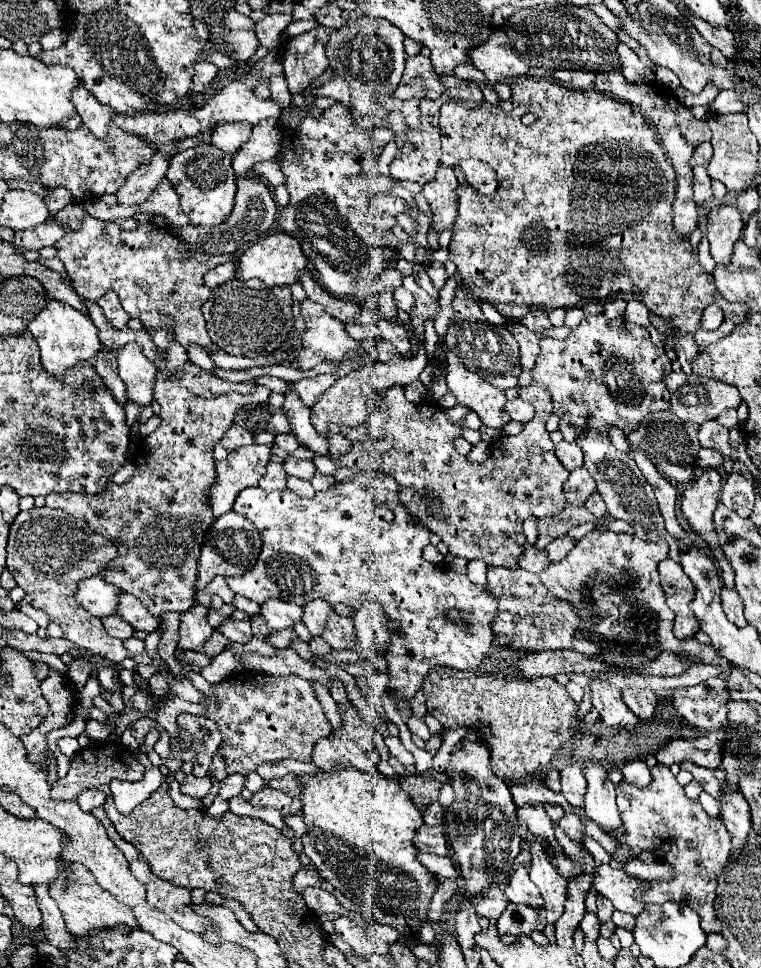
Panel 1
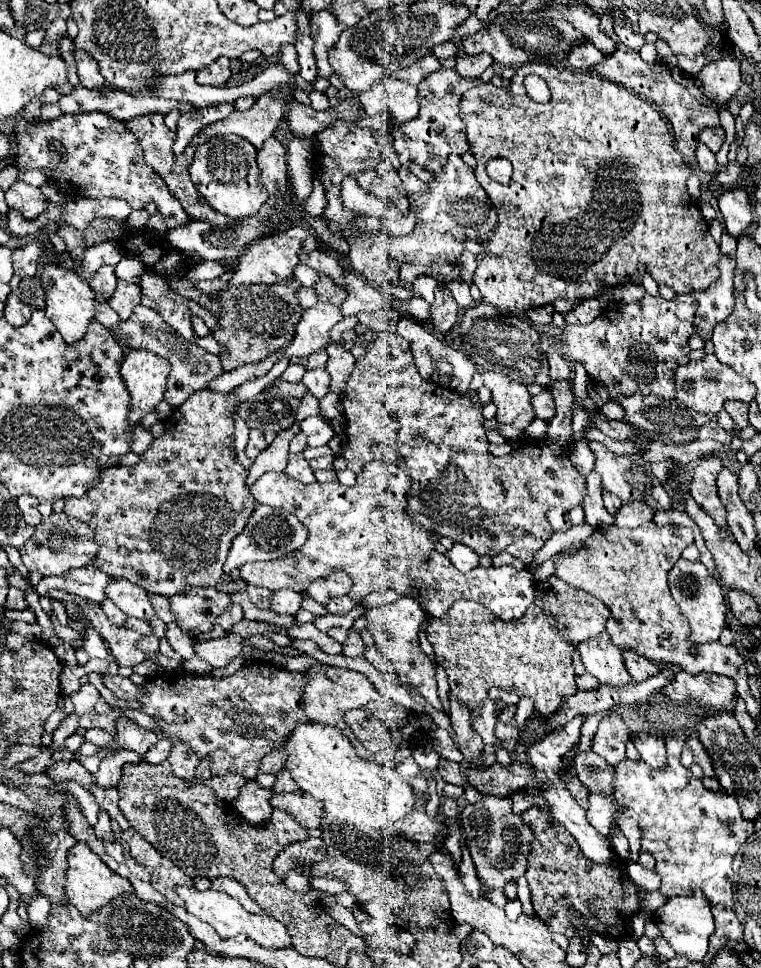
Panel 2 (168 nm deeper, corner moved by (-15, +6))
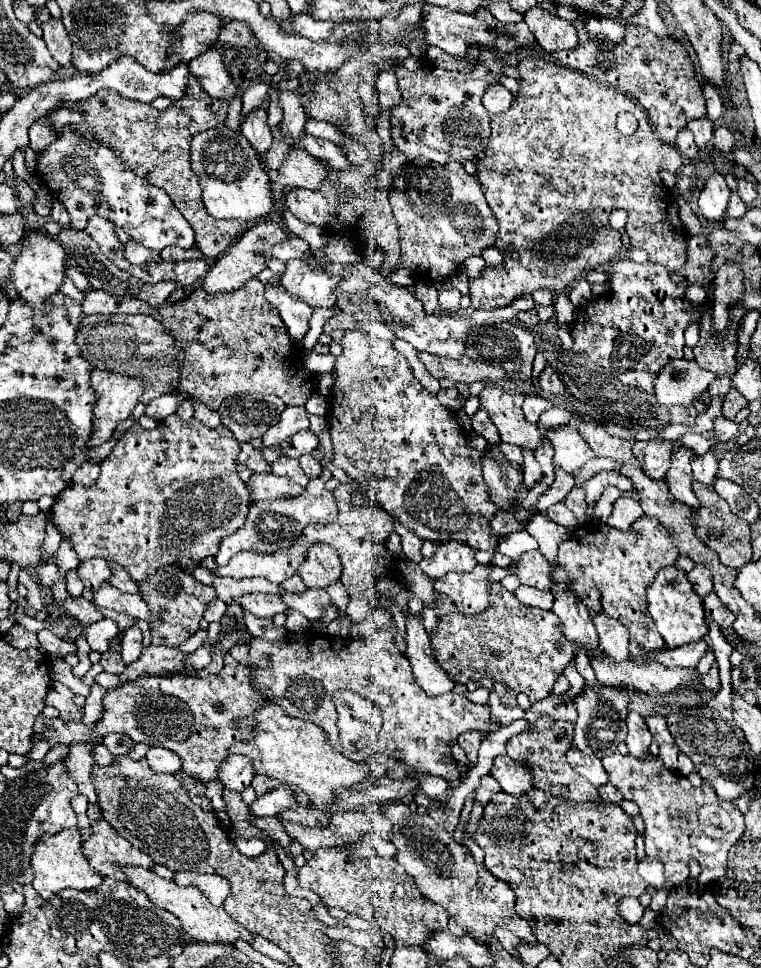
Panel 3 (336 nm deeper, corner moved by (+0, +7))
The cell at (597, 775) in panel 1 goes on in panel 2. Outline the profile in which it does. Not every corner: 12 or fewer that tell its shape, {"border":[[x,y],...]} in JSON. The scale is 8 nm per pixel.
{"border":[[616,710],[598,724],[592,750],[610,766],[626,758],[632,730]]}

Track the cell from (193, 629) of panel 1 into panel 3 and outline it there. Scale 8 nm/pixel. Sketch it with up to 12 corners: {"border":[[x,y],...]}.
{"border":[[161,569],[139,591],[153,643],[185,643],[215,587]]}

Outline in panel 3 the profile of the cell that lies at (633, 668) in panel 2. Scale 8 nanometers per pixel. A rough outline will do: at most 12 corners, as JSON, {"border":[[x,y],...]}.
{"border":[[593,617],[599,645],[615,663],[627,661],[629,633],[605,617]]}

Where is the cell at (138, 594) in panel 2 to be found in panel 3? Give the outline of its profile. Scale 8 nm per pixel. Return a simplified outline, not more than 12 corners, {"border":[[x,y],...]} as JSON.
{"border":[[95,557],[77,567],[79,579],[91,591],[111,581],[107,561]]}

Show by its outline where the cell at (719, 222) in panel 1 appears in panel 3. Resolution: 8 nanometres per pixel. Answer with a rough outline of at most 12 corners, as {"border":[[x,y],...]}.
{"border":[[715,173],[699,195],[703,215],[719,223],[731,189]]}

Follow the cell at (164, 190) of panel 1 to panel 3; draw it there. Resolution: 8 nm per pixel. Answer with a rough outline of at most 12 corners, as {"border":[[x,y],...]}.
{"border":[[219,51],[189,63],[191,75],[213,99],[235,97],[237,85]]}

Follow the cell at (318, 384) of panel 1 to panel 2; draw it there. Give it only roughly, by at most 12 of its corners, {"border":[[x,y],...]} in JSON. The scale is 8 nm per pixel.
{"border":[[380,332],[342,392],[344,460],[406,510],[528,564],[584,498],[568,382],[548,436],[488,452],[482,410]]}

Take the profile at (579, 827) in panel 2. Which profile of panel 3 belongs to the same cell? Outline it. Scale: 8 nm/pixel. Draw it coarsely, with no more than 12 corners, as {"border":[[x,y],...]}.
{"border":[[499,755],[491,775],[513,797],[533,787],[533,771],[523,759]]}

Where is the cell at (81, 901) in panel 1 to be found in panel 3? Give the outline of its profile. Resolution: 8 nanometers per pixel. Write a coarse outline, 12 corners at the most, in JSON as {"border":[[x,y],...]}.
{"border":[[85,795],[73,799],[78,827],[41,835],[33,851],[33,889],[93,891],[103,877],[81,851],[90,827]]}

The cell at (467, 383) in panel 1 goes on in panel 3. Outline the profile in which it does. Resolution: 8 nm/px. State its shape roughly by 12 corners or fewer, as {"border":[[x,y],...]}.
{"border":[[487,385],[479,397],[501,441],[527,449],[541,441],[509,393]]}

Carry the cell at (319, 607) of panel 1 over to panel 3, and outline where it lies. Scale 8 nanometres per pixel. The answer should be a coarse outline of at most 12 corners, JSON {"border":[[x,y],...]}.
{"border":[[311,545],[297,571],[305,587],[341,577],[331,545]]}

